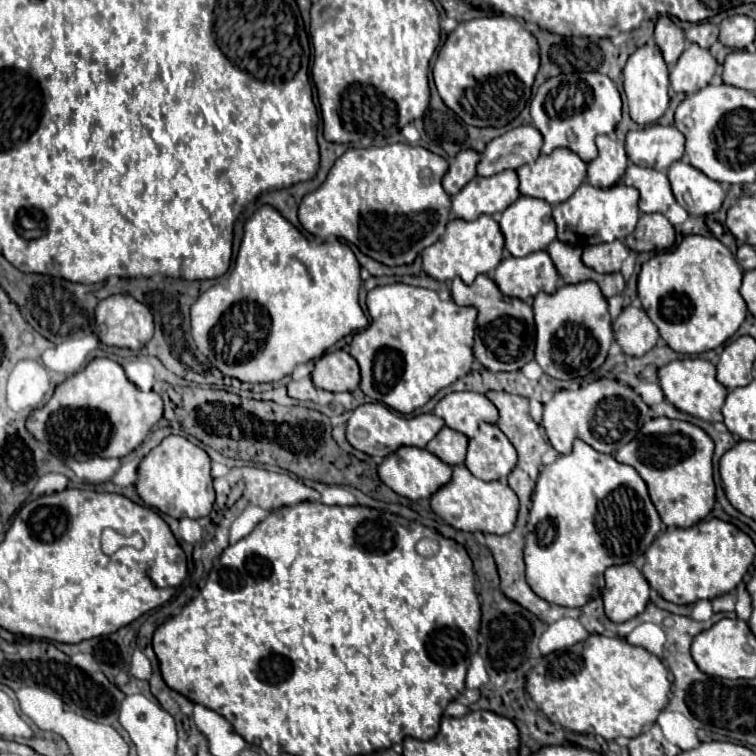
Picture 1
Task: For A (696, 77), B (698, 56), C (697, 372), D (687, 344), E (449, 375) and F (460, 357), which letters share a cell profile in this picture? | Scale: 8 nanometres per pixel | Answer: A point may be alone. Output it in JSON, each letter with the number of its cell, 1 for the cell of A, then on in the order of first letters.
{"A":1,"B":1,"C":2,"D":3,"E":4,"F":4}

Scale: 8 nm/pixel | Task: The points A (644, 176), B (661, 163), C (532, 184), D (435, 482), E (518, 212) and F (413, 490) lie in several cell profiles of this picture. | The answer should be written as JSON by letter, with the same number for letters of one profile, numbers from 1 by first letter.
{"A":1,"B":2,"C":3,"D":4,"E":5,"F":4}

